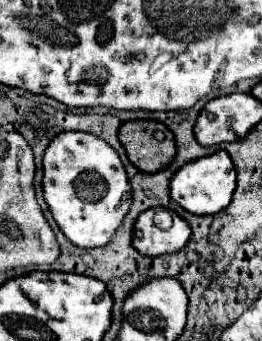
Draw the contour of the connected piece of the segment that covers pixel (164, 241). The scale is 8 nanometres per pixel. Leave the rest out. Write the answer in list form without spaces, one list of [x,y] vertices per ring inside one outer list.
[[[148,209],[144,211],[136,225],[134,225],[134,237],[132,237],[132,245],[148,257],[158,257],[158,255],[168,255],[174,251],[180,251],[182,247],[186,247],[186,243],[190,241],[192,229],[190,225],[178,217],[176,213],[172,213],[174,223],[170,229],[162,231],[154,225],[154,215],[158,209]]]

